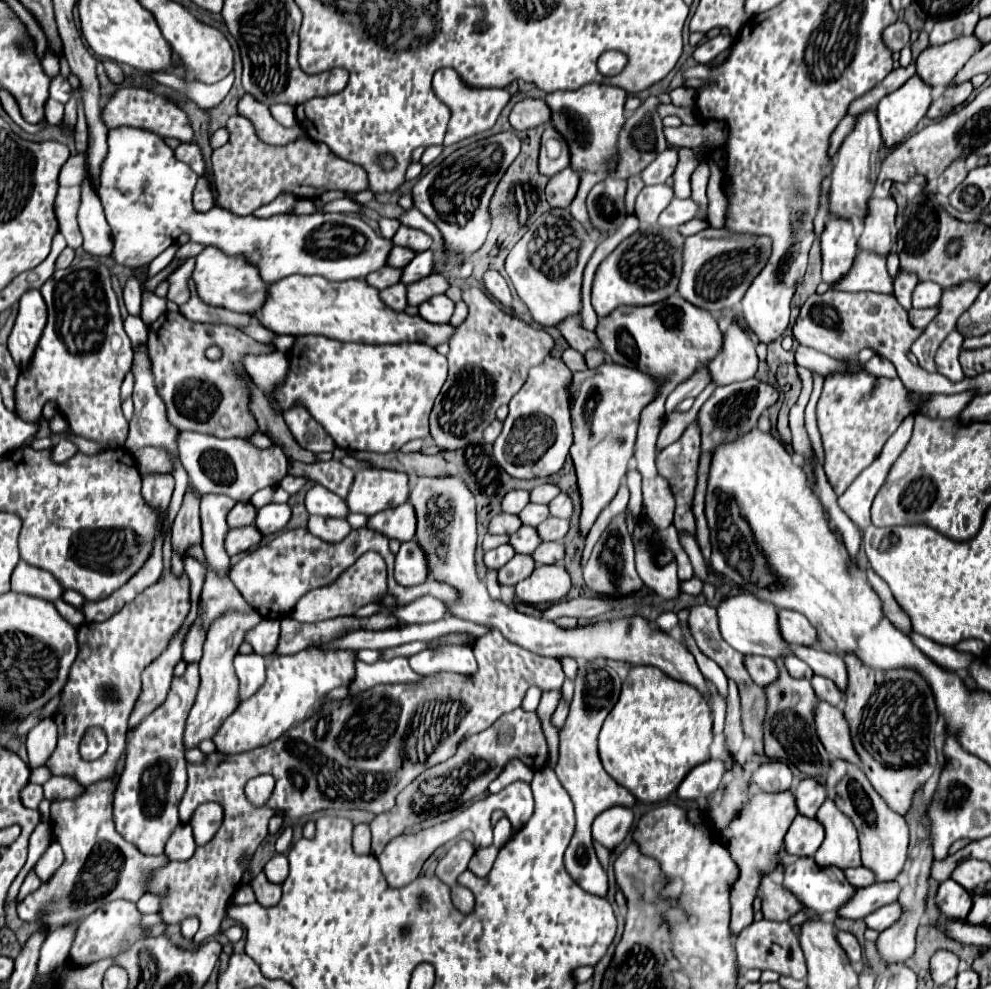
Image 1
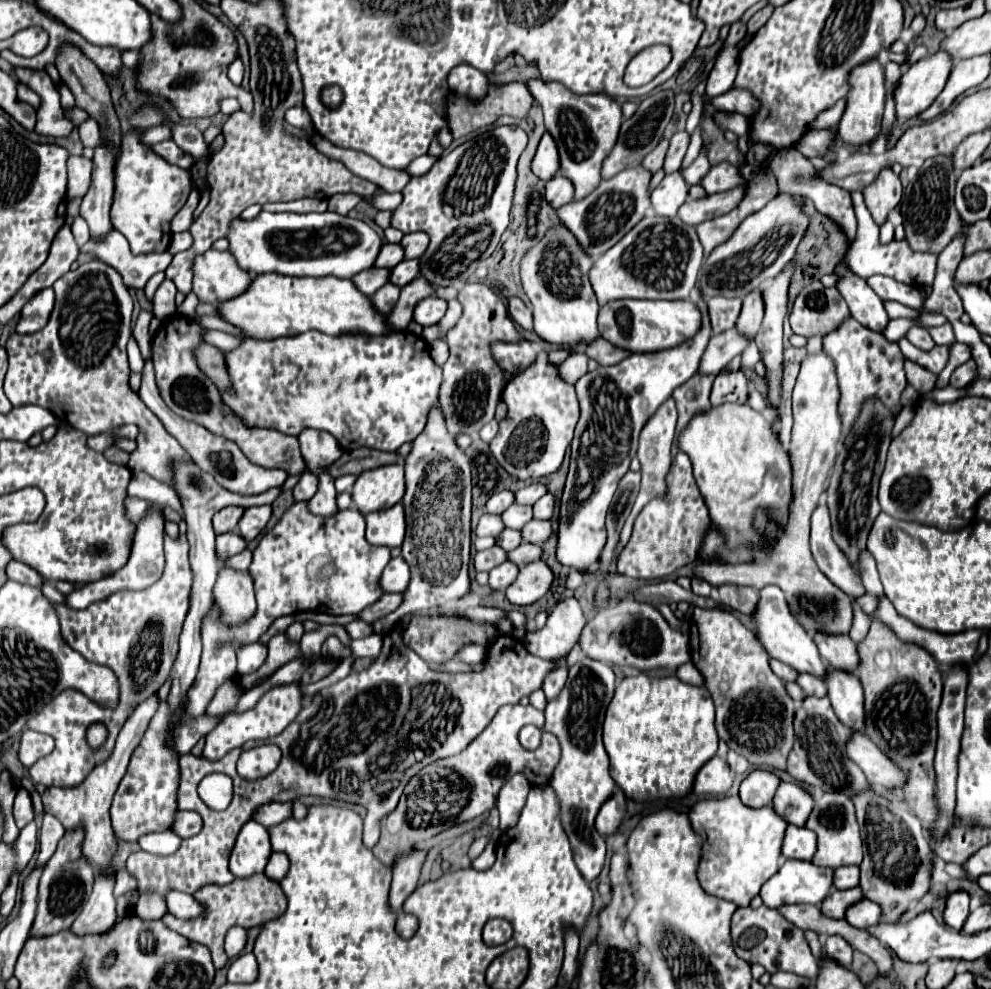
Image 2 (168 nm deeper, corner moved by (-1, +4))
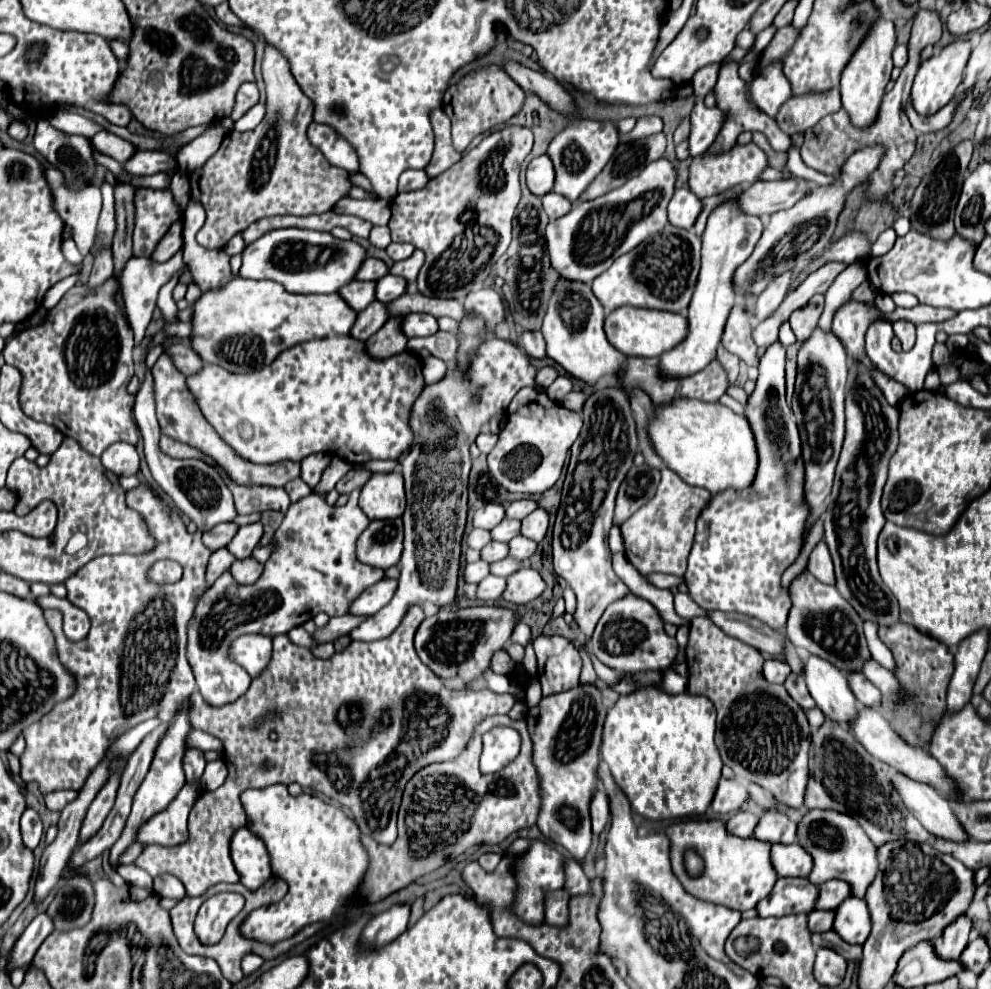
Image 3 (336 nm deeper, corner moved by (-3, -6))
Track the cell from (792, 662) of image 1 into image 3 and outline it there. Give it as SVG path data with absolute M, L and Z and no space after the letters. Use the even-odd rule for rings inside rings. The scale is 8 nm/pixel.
M768 659L768 661L764 661L762 673L764 673L764 677L766 677L770 683L784 683L786 675L790 673L790 667L788 667L786 661Z

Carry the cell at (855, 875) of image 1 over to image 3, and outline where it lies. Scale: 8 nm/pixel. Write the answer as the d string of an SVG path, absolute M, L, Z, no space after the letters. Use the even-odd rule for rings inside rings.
M836 879L826 881L818 885L818 905L814 909L834 911L848 897L850 897L850 885L846 885L844 881L836 881Z

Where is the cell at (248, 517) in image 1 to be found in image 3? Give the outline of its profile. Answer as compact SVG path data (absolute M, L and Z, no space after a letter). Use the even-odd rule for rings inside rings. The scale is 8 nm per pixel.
M218 523L214 525L214 529L210 529L210 533L202 533L202 541L210 551L222 549L230 543L230 539L236 535L238 525L236 523Z

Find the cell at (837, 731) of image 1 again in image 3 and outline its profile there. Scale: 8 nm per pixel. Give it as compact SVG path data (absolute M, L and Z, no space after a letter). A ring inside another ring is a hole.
M900 773L892 775L894 793L900 795L904 807L936 837L962 843L968 841L968 833L962 827L960 819L954 815L946 797L934 791L928 785L912 781Z

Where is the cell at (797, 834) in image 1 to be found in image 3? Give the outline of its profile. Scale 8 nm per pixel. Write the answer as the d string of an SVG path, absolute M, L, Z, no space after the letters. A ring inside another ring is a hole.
M772 845L770 861L778 877L808 877L812 871L812 857L798 845Z

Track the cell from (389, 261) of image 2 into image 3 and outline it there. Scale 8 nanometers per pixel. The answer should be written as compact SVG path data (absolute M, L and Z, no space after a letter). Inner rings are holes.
M368 257L368 259L360 265L356 279L358 279L358 281L378 281L378 279L382 279L386 273L388 273L388 267L386 267L380 259Z

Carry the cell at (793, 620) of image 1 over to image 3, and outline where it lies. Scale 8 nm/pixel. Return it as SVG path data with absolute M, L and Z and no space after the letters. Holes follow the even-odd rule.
M852 673L848 681L852 693L864 707L878 707L882 703L882 693L878 693L878 689L870 681L866 681L864 673Z

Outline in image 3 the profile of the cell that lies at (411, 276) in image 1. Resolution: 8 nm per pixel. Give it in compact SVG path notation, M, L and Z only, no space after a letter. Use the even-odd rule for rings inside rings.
M384 275L378 283L376 283L376 299L382 303L390 303L396 297L400 297L406 291L406 281L402 277L396 275Z

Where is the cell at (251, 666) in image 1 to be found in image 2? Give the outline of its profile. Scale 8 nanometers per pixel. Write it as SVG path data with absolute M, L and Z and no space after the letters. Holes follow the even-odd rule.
M260 643L246 645L238 651L238 675L250 675L258 671L266 659L266 647Z

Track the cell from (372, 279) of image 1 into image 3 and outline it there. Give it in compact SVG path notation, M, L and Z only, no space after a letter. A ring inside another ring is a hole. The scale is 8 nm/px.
M352 281L350 285L344 285L338 293L354 311L362 311L374 301L374 287L374 281Z

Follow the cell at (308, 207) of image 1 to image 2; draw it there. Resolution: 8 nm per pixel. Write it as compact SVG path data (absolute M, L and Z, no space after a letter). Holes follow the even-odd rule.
M296 199L288 203L266 203L262 205L264 211L290 211L290 213L310 213L310 211L326 211L326 201L322 199Z

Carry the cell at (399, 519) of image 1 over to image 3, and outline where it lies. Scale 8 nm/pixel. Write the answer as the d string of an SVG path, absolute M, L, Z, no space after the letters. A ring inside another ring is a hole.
M402 519L388 521L370 521L362 537L356 541L356 557L358 561L378 567L390 569L400 561L402 555Z

